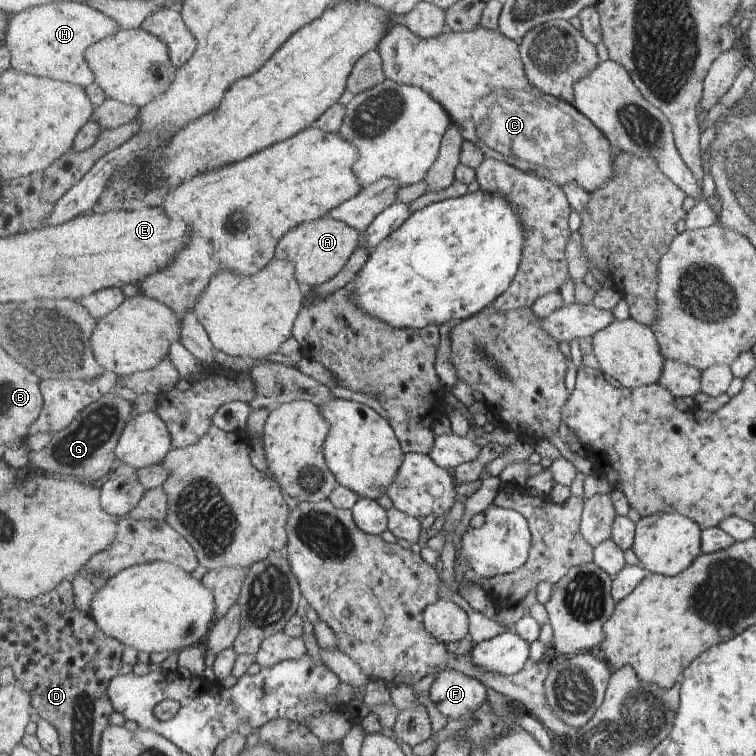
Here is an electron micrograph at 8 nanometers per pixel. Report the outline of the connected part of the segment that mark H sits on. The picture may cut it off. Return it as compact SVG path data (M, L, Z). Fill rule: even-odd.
M59 2L45 8L39 6L11 18L7 46L13 52L15 70L61 78L67 82L81 82L81 86L89 86L96 80L96 74L85 56L89 48L122 28L122 24L99 9L75 2Z

